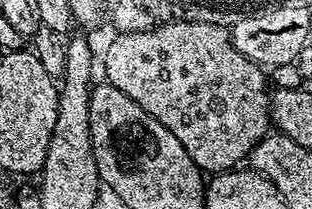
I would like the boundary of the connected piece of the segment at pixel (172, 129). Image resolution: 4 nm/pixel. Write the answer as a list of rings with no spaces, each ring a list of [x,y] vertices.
[[[172,22],[163,23],[158,27],[150,27],[146,31],[125,31],[116,34],[115,37],[108,45],[103,57],[106,80],[115,88],[121,89],[121,93],[125,93],[125,97],[137,101],[137,105],[141,109],[145,109],[145,113],[149,113],[149,117],[161,121],[161,125],[165,125],[165,129],[169,129],[169,133],[173,133],[173,137],[177,137],[177,141],[181,141],[181,145],[185,145],[185,153],[189,153],[189,157],[193,157],[193,161],[199,166],[200,171],[218,173],[238,168],[242,164],[239,162],[242,159],[244,162],[250,156],[251,150],[272,130],[271,95],[269,90],[267,91],[267,87],[269,88],[268,76],[265,74],[264,68],[260,67],[258,63],[249,61],[249,57],[237,53],[231,40],[231,33],[217,31],[215,26],[210,27],[208,24]]]

